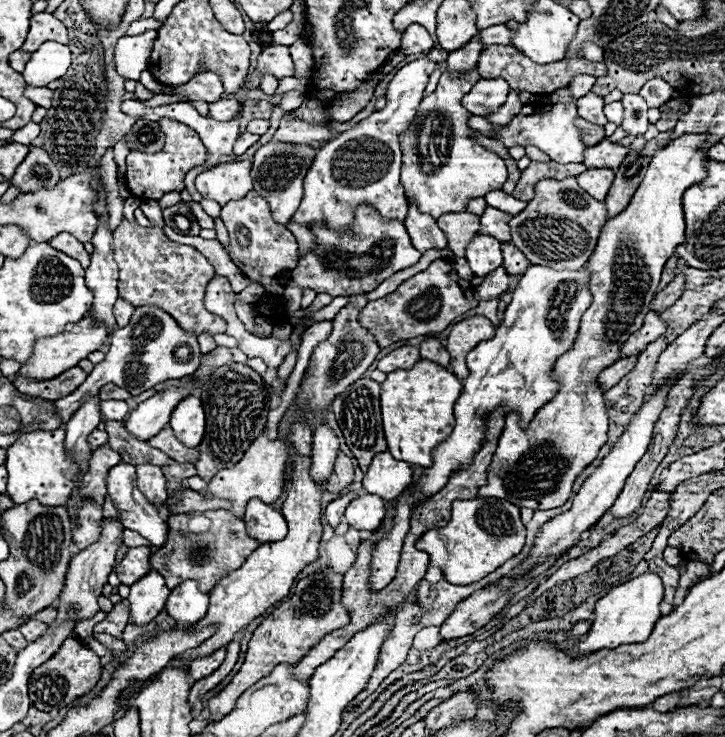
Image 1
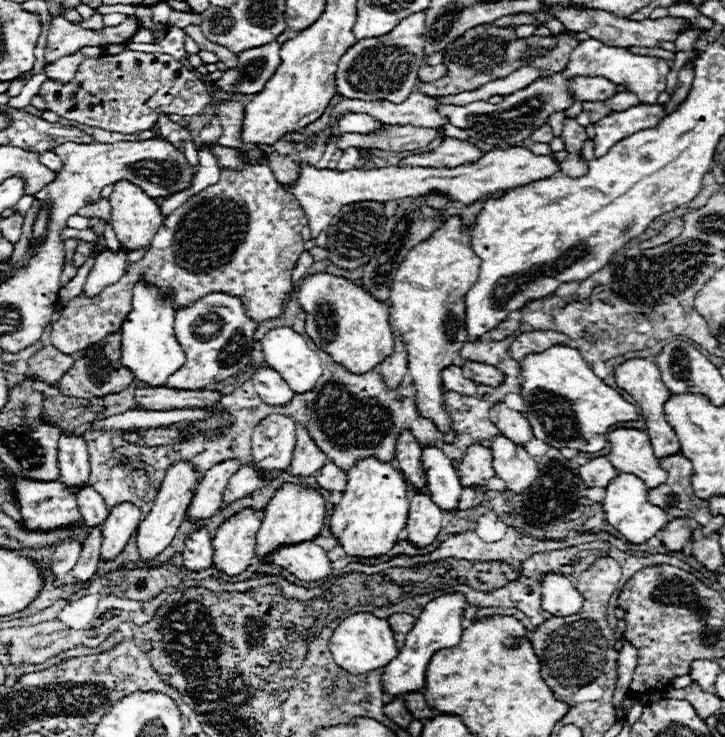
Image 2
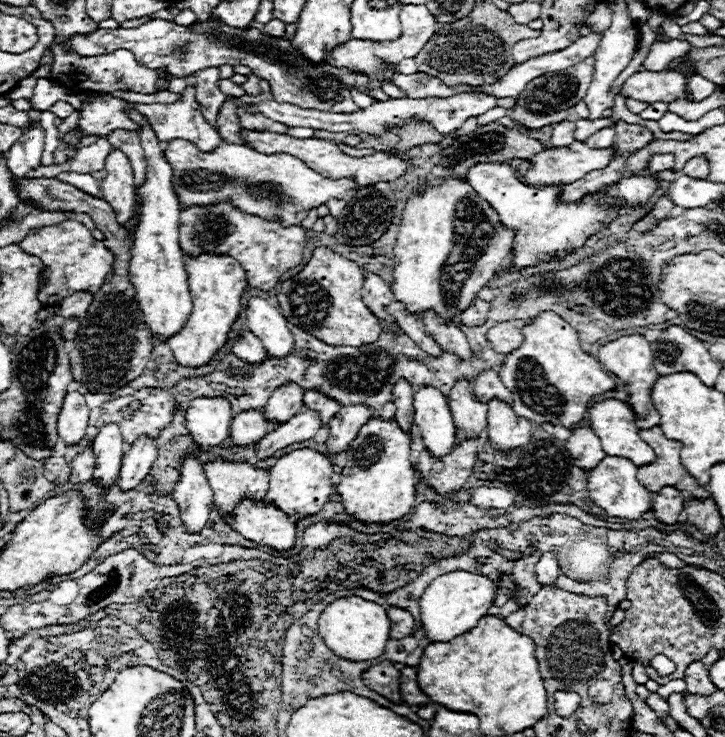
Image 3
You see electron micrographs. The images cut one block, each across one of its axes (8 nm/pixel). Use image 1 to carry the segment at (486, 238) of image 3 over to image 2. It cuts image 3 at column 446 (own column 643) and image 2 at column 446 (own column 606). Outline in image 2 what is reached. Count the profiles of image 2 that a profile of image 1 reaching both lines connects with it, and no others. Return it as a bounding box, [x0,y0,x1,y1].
[390,216,480,438]

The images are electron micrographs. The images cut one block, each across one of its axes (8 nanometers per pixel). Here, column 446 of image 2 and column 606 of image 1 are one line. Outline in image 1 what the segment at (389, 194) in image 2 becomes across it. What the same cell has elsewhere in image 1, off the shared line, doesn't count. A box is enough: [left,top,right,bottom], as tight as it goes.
[576,168,614,200]

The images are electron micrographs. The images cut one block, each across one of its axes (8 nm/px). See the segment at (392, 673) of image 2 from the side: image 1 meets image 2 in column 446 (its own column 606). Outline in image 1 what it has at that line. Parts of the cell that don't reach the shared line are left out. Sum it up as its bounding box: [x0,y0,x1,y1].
[578,572,664,654]

